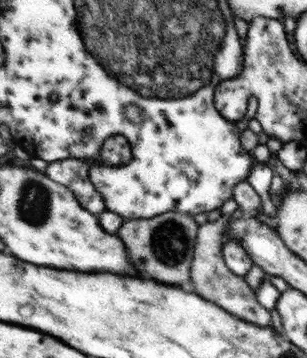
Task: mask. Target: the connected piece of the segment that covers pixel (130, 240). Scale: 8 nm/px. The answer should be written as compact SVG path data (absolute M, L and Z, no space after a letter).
M176 211L165 212L141 221L127 221L119 227L117 237L127 245L127 255L131 257L131 265L139 273L147 273L163 283L177 283L189 279L189 263L195 243L197 223L193 215Z

